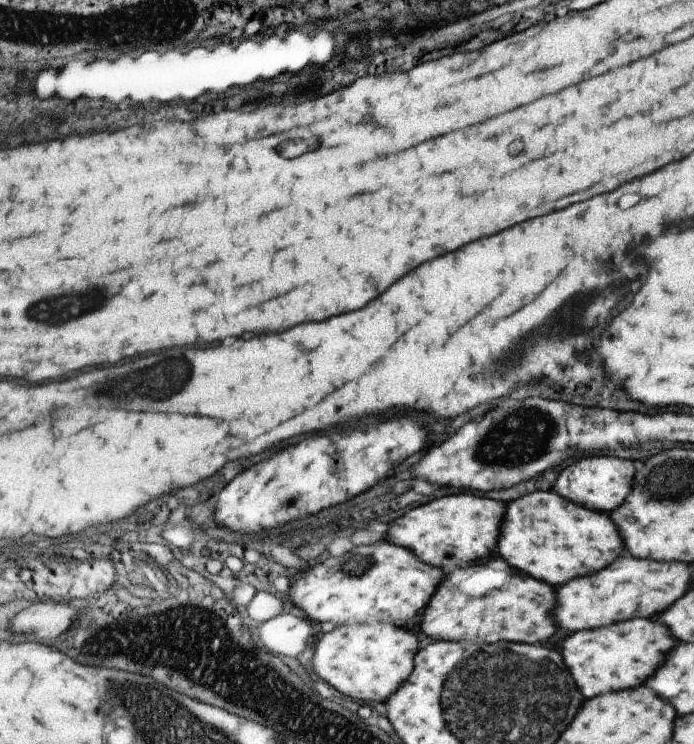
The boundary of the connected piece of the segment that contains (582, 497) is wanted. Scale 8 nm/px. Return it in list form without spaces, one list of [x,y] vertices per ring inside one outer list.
[[[585,456],[579,458],[572,466],[568,466],[558,476],[556,490],[570,502],[586,506],[590,510],[612,512],[630,494],[632,478],[634,478],[634,464],[630,460],[618,460],[618,458],[610,458],[610,456]]]

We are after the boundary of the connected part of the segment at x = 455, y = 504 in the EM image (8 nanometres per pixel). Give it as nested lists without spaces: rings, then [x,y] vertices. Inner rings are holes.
[[[452,494],[413,508],[400,518],[392,520],[383,540],[402,546],[428,566],[440,568],[443,572],[452,572],[462,562],[486,558],[496,548],[504,510],[504,502],[478,498],[472,494]]]

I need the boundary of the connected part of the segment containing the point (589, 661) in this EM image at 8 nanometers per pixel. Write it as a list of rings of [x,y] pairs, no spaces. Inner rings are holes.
[[[634,618],[624,624],[612,624],[608,628],[598,630],[582,630],[576,634],[570,634],[562,646],[562,658],[570,672],[574,674],[574,680],[584,694],[584,698],[594,698],[604,692],[612,690],[628,690],[636,688],[646,682],[646,678],[656,672],[666,658],[666,652],[674,648],[674,638],[670,636],[670,630],[658,622],[658,620],[646,620],[646,618]]]

